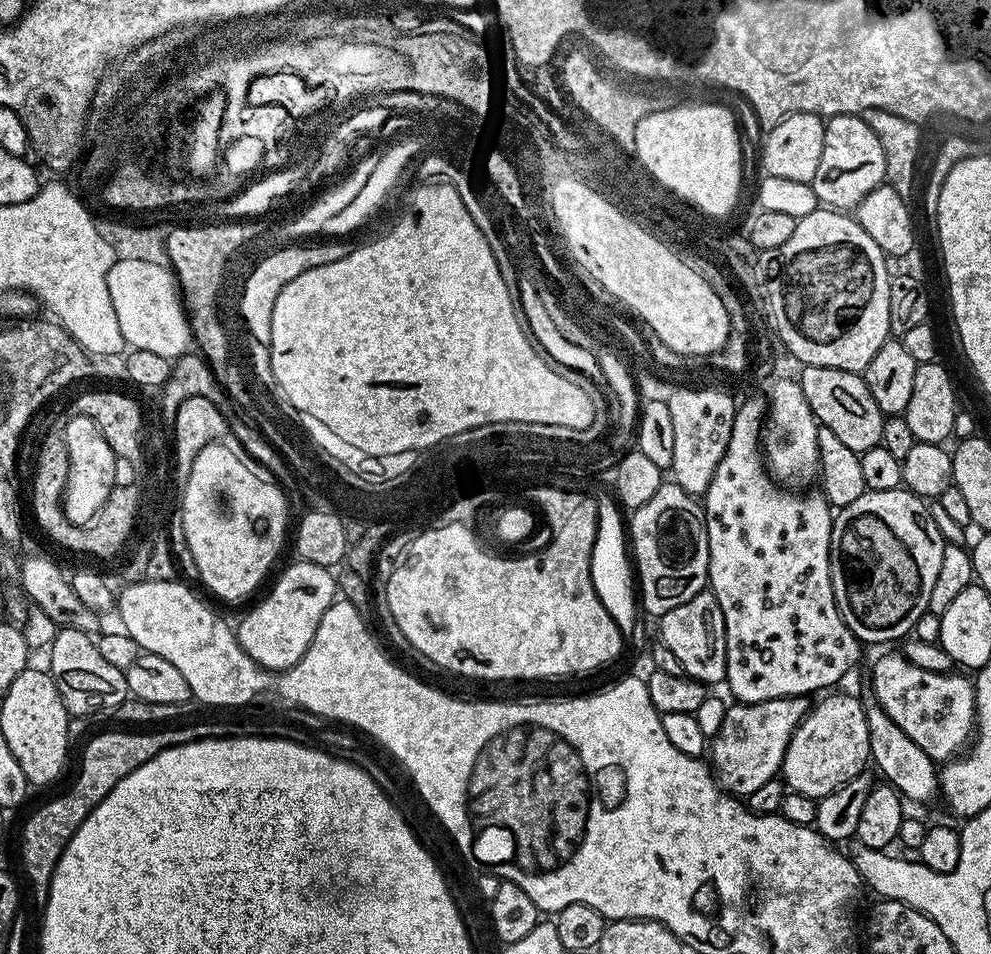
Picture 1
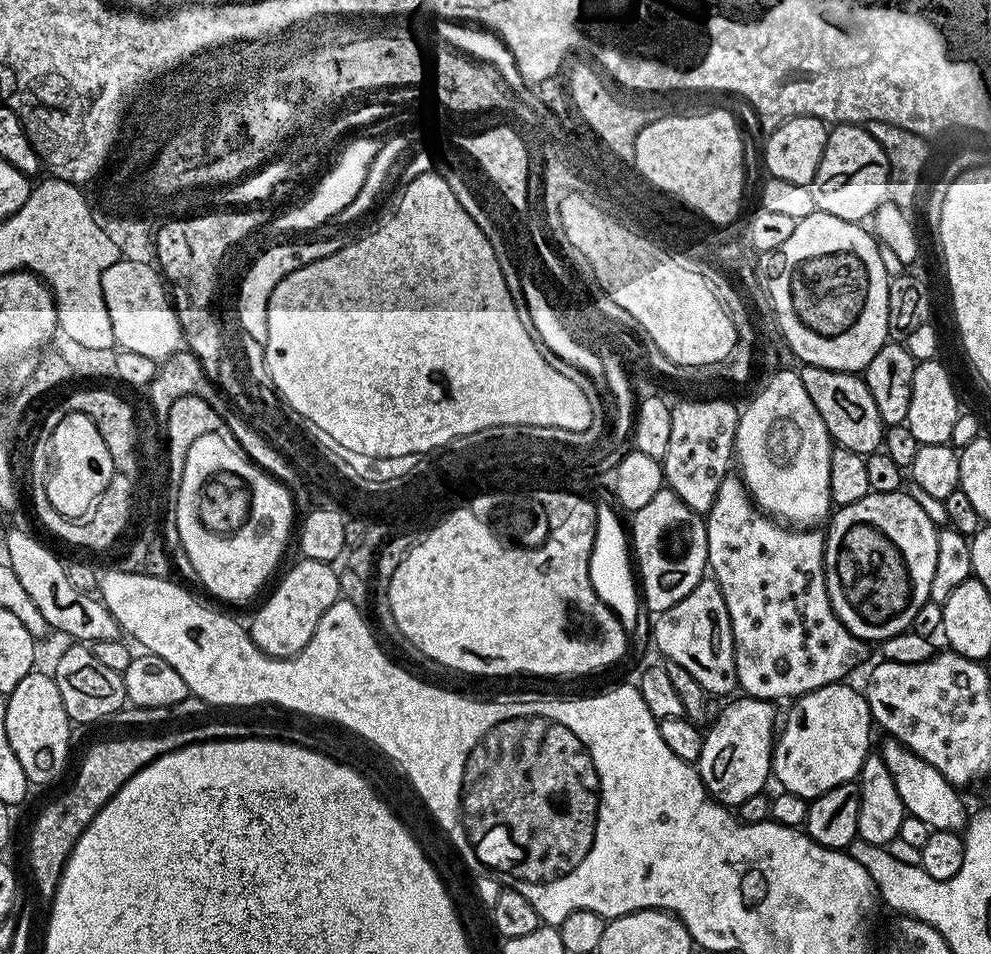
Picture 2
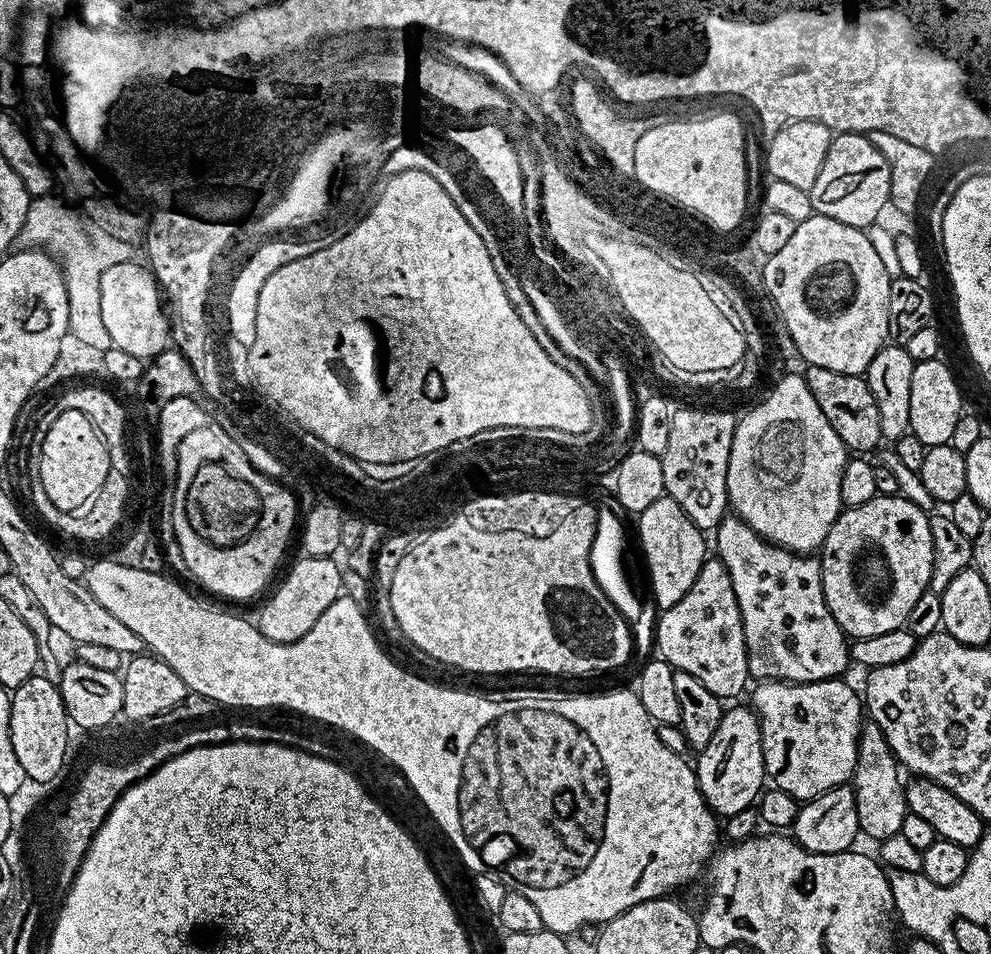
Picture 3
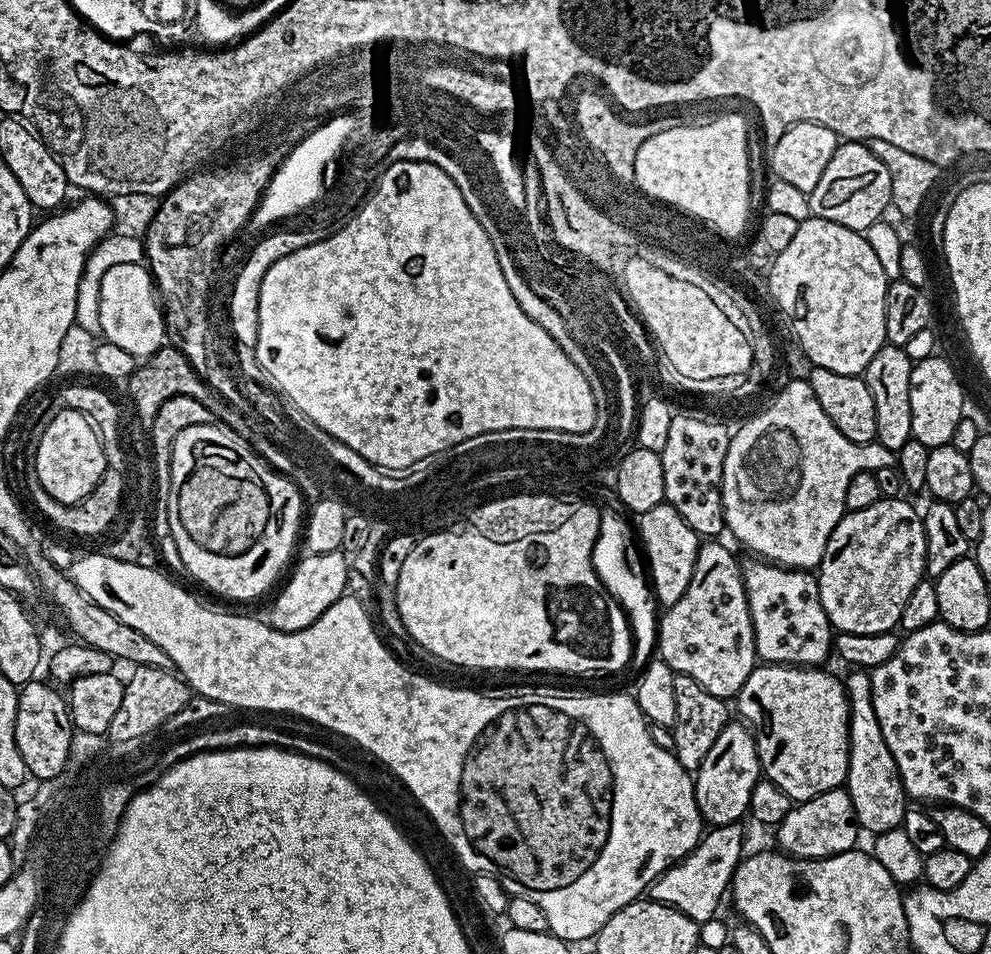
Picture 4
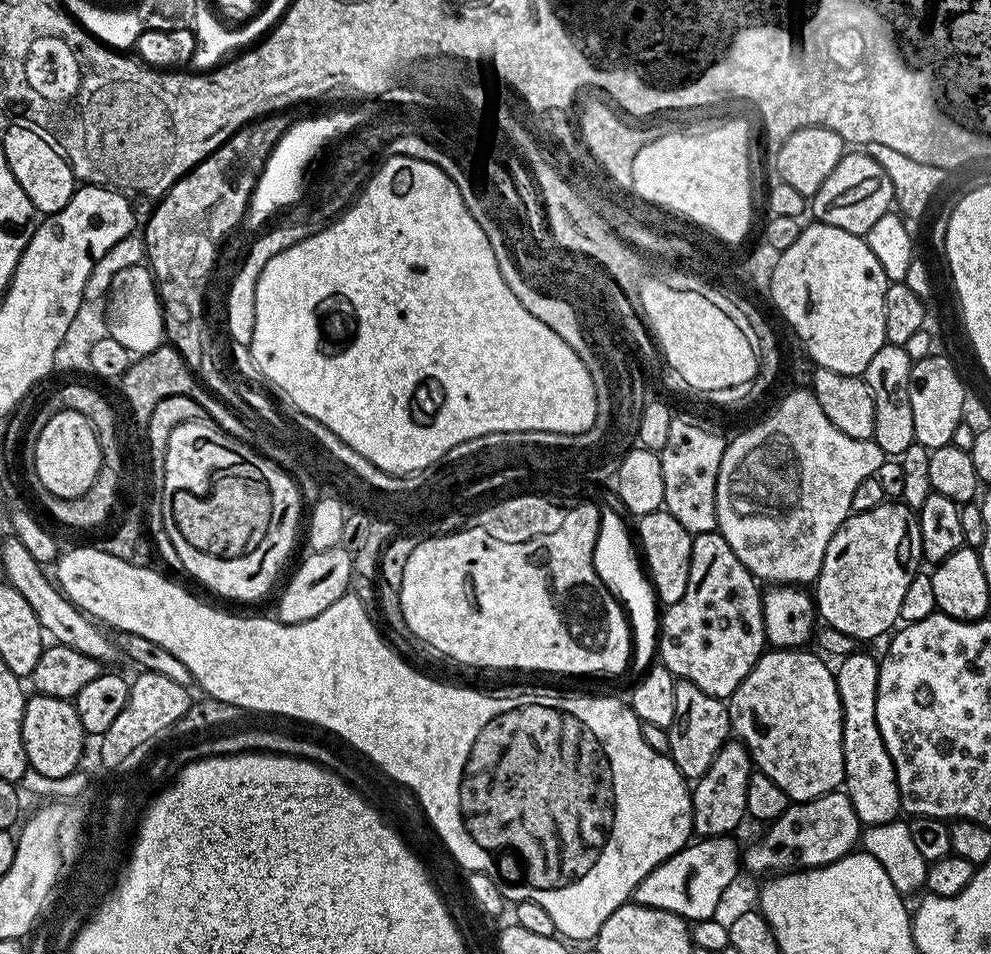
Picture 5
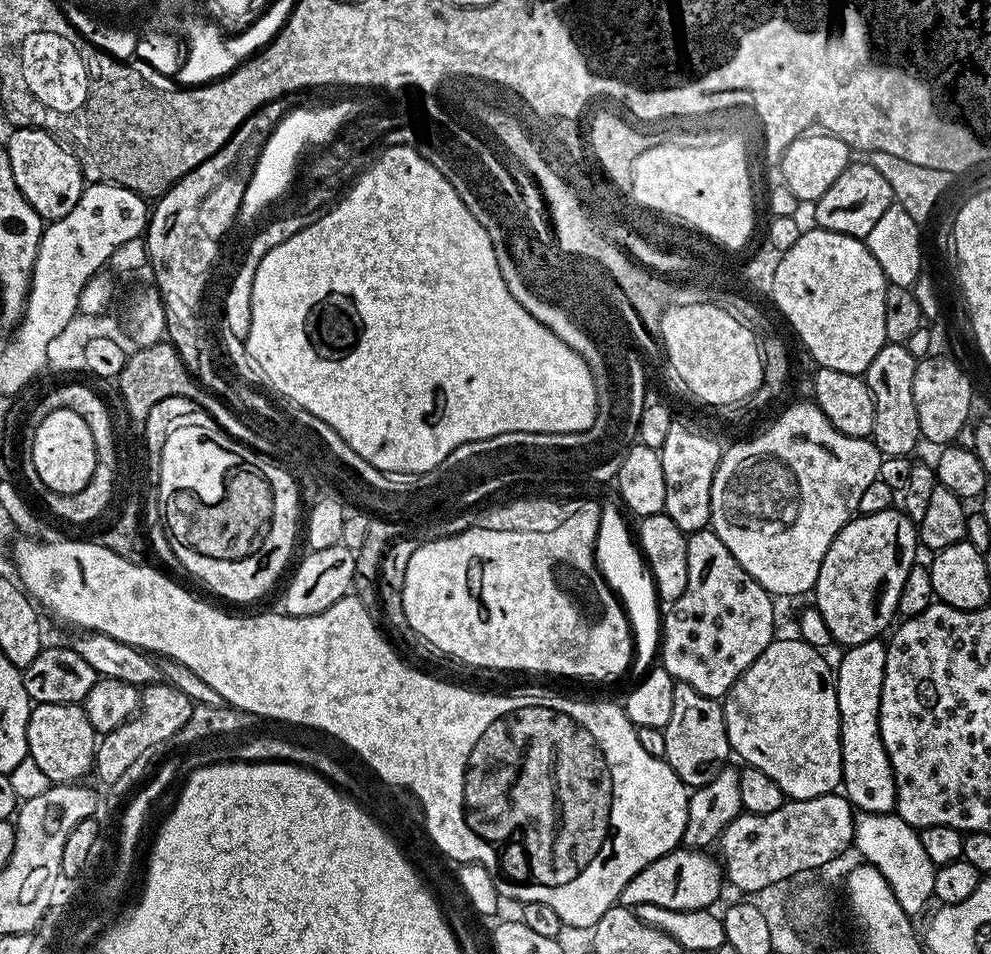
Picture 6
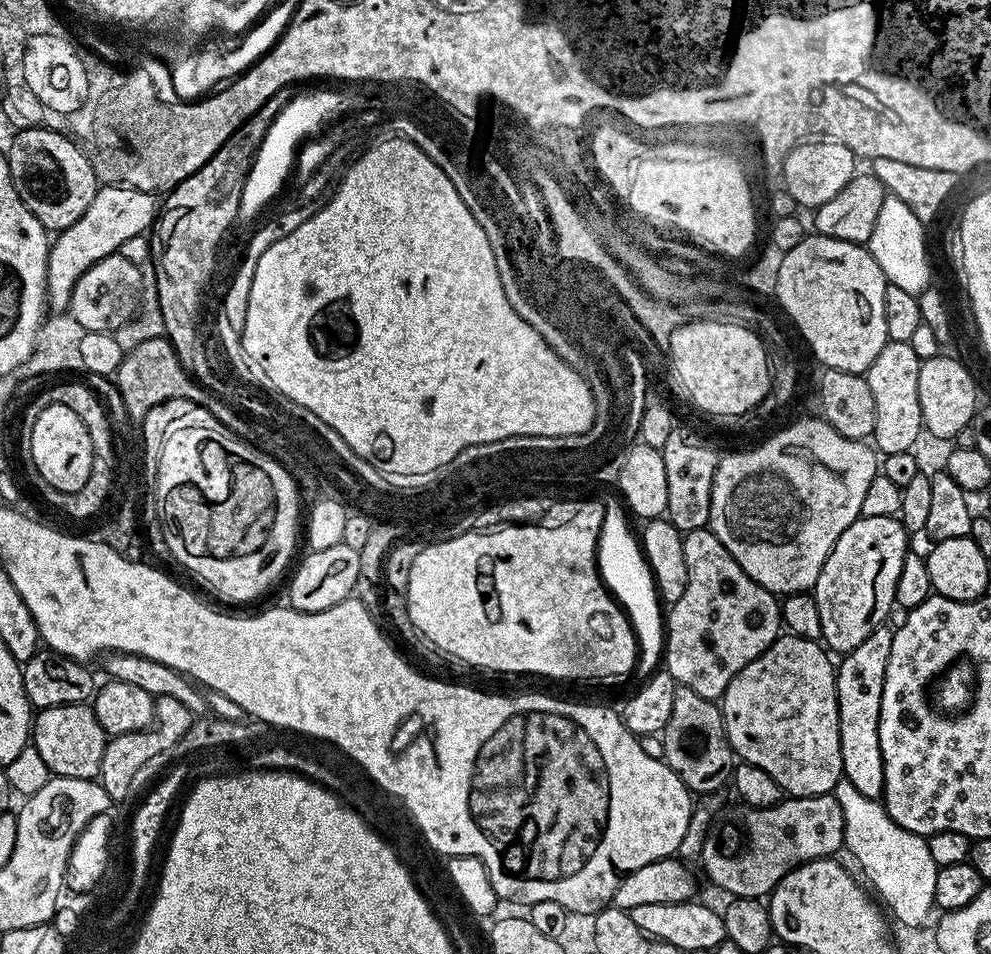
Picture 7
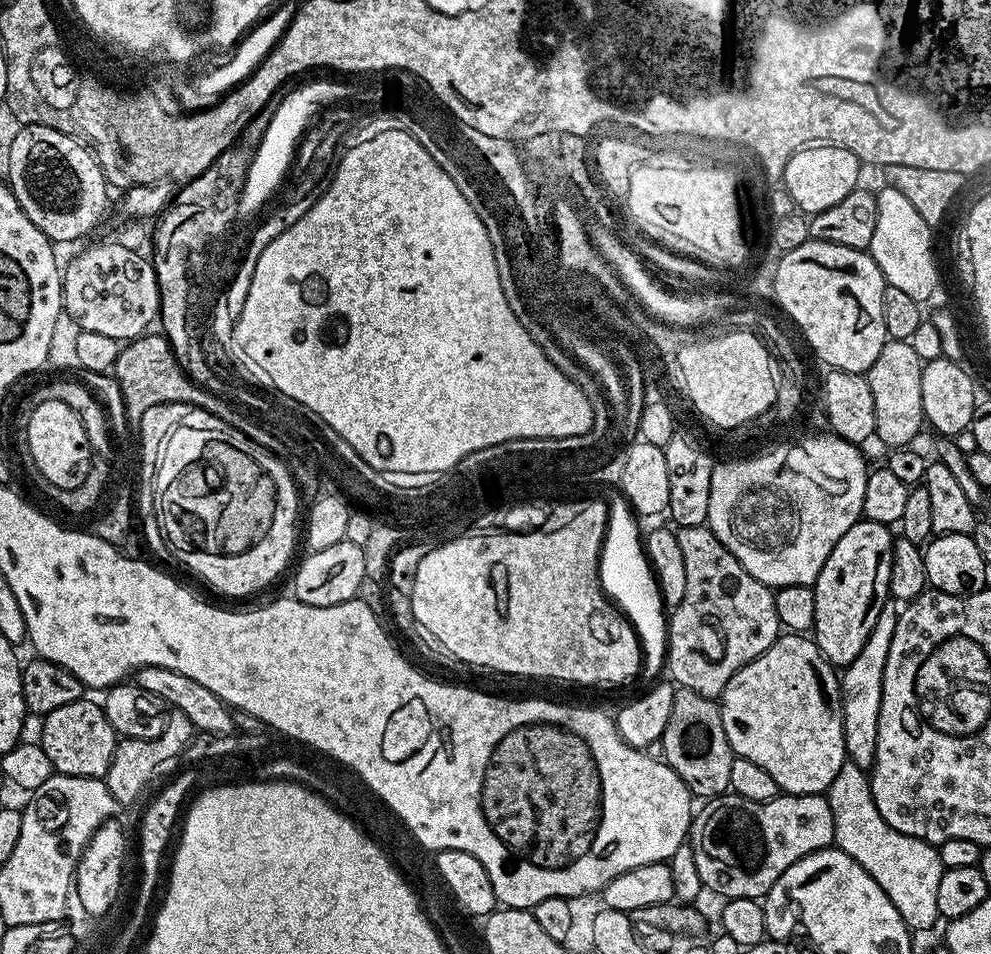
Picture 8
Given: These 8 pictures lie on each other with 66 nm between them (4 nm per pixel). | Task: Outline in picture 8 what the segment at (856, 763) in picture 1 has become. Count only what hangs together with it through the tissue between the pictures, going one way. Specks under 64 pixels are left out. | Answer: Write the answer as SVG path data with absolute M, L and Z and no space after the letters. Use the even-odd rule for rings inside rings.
M807 635L777 636L762 655L726 682L718 703L722 727L735 755L762 766L778 782L781 793L827 793L846 763L838 672Z

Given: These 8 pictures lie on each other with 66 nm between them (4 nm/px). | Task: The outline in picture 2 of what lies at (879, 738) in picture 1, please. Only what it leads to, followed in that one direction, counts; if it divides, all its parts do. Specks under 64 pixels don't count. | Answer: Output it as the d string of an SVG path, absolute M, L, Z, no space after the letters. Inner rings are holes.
M885 739L885 744L878 748L879 755L886 762L898 796L903 802L905 811L922 822L926 822L932 830L950 830L960 832L970 819L970 812L964 809L964 800L959 796L957 785L951 784L944 775L925 759L918 758L904 744L894 739Z

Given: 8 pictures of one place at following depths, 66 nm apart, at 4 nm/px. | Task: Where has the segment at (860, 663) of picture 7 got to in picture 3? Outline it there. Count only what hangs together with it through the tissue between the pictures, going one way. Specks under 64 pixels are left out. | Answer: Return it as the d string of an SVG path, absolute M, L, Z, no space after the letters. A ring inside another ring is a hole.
M871 720L865 721L860 731L856 771L852 773L850 784L856 794L861 833L876 840L875 842L900 835L902 822L908 817L906 784L904 780L900 781L900 772L902 773L901 765L890 750L881 728Z

